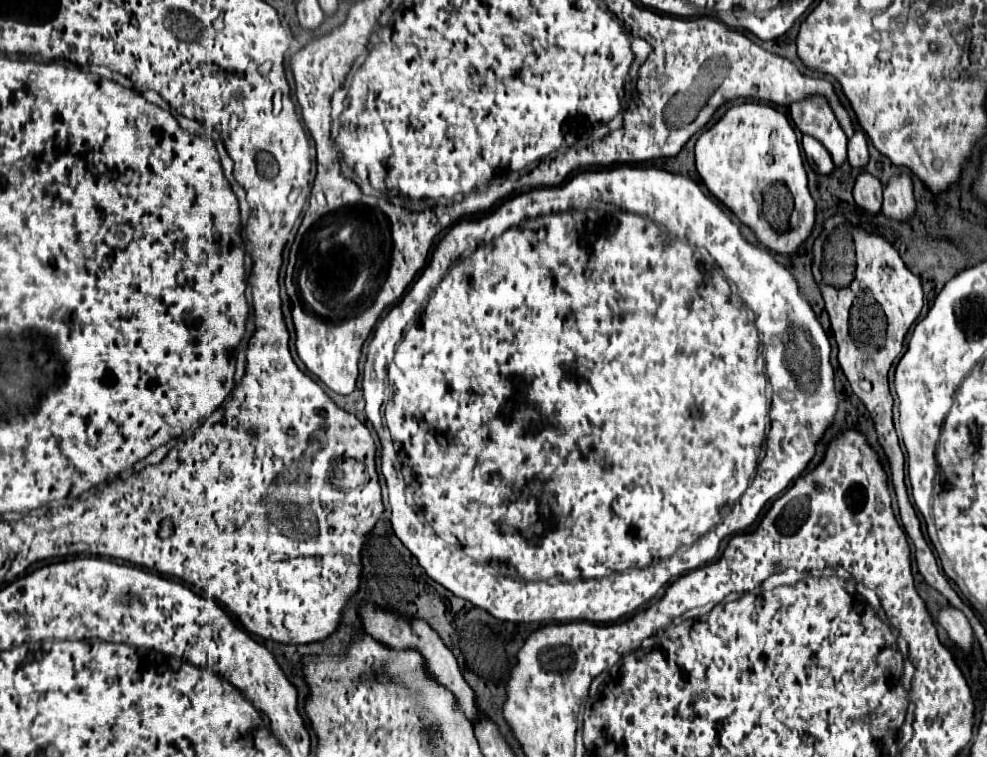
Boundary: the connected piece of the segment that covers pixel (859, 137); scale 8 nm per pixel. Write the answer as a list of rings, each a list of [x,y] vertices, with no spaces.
[[[856,129],[854,137],[848,139],[848,163],[854,169],[862,169],[868,163],[868,147],[866,147],[866,135]]]

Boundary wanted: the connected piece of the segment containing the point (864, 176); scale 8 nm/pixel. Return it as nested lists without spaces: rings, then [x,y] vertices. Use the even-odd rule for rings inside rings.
[[[860,171],[854,183],[856,205],[866,213],[878,213],[882,205],[882,183],[868,171]]]

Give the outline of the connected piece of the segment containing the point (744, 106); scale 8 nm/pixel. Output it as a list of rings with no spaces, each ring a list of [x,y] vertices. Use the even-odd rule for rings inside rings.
[[[744,101],[732,105],[710,129],[698,137],[694,151],[698,175],[702,177],[708,191],[720,199],[744,225],[748,225],[762,245],[768,245],[772,251],[782,255],[796,253],[800,243],[814,227],[816,211],[814,199],[808,191],[802,153],[788,117],[764,101]],[[776,181],[782,181],[794,197],[790,233],[780,235],[766,221],[762,201],[764,189]]]

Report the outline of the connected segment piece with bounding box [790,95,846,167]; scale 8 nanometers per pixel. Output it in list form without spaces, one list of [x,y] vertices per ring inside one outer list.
[[[810,95],[790,103],[790,117],[802,133],[822,141],[836,167],[846,161],[846,133],[840,129],[836,115],[824,95]]]

